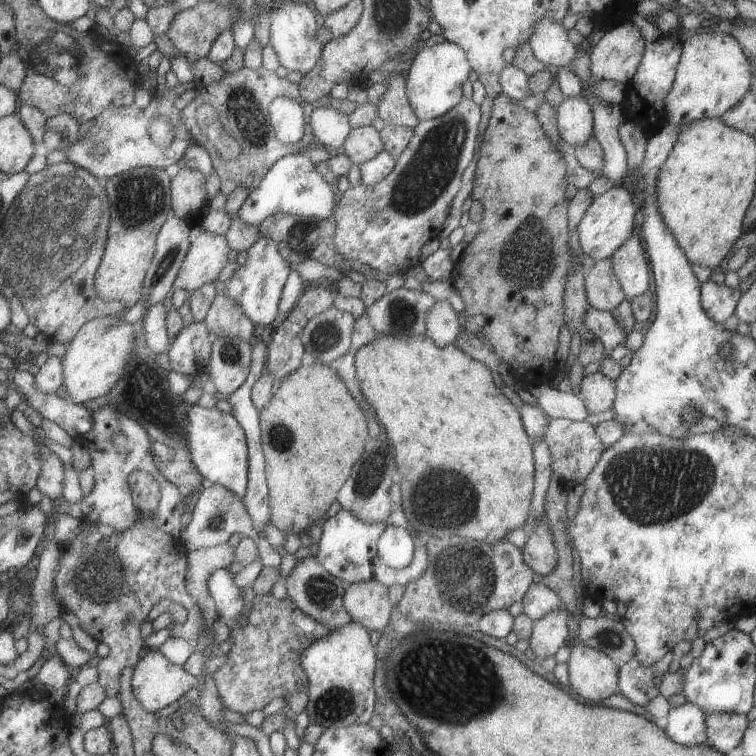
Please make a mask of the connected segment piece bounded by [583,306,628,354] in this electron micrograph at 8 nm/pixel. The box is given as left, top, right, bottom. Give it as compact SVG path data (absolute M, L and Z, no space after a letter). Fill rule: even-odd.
M591 306L584 316L583 328L591 331L602 342L608 354L617 346L624 346L627 341L627 331L610 311L600 311Z

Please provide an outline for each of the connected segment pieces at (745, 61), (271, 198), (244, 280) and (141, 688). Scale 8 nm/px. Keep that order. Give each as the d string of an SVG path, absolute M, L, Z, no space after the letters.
M724 27L710 34L696 33L686 38L682 46L675 82L666 96L666 122L686 125L710 118L720 119L747 96L754 82L755 64L744 55L736 38Z
M308 153L289 155L282 158L266 176L265 182L251 192L250 198L245 202L236 218L241 217L249 226L258 228L261 228L273 215L279 215L283 212L302 213L309 217L325 220L331 218L338 208L336 197L338 196L334 192L334 186L318 171Z
M262 236L248 252L249 257L243 266L225 282L225 292L246 312L246 315L264 332L272 331L278 324L281 303L288 278L291 278L292 263L281 254L280 246L269 237Z
M152 649L138 664L134 678L139 702L151 712L179 702L192 688L201 688L201 680L184 665L176 665L159 649Z

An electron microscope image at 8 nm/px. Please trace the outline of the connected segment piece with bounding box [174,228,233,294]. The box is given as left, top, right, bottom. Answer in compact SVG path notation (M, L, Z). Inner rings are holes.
M197 228L192 249L176 278L174 290L186 290L192 294L206 284L217 283L220 272L230 262L232 250L226 235Z

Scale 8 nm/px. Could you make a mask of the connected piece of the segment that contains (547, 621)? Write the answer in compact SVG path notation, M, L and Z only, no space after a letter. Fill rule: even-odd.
M562 605L559 610L546 614L535 622L528 644L537 657L536 661L541 663L549 656L555 656L568 639L567 612Z

